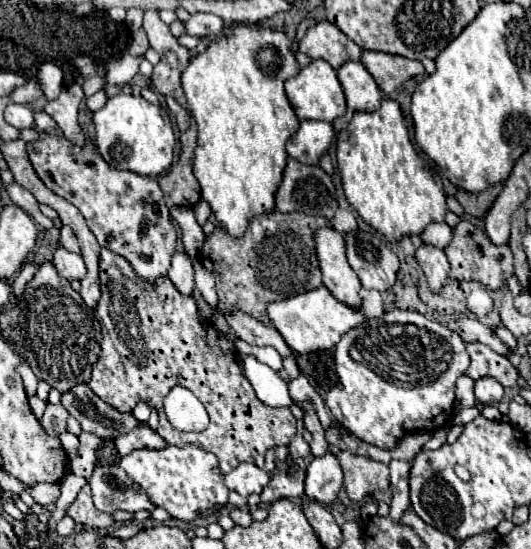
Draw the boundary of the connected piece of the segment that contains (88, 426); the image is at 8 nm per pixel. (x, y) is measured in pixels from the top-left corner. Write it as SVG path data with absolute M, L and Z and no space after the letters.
M78 384L70 392L62 394L62 406L80 422L84 432L102 438L116 438L140 424L132 414L122 414L108 406L86 384Z

